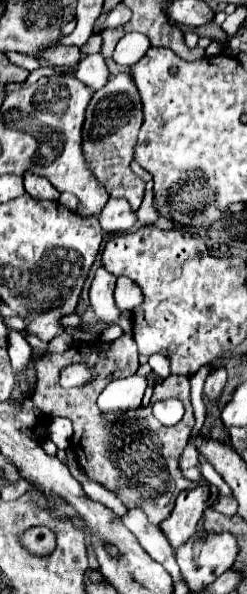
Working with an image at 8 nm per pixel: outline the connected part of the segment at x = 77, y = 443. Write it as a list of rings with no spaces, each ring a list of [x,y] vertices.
[[[122,334],[118,340],[114,340],[112,344],[104,346],[104,366],[102,366],[102,376],[98,376],[96,380],[92,380],[86,388],[82,390],[64,390],[60,384],[58,384],[58,378],[60,378],[60,368],[68,362],[74,362],[80,358],[80,346],[72,344],[64,354],[48,354],[48,356],[36,356],[38,364],[36,364],[36,392],[32,396],[34,404],[46,414],[46,416],[66,416],[72,420],[74,424],[74,436],[72,436],[72,452],[76,454],[80,466],[86,470],[86,474],[100,482],[104,488],[124,496],[124,504],[128,508],[134,508],[134,506],[148,506],[148,508],[142,508],[148,516],[148,520],[152,524],[160,524],[162,520],[166,520],[166,516],[170,516],[170,504],[174,504],[176,496],[194,486],[194,482],[186,480],[182,474],[180,474],[180,468],[178,468],[178,460],[180,460],[180,454],[182,450],[186,448],[186,442],[188,442],[188,436],[190,436],[190,430],[194,426],[194,412],[192,412],[192,404],[190,404],[190,382],[188,378],[180,376],[174,380],[178,380],[178,384],[174,384],[174,398],[182,400],[184,402],[184,408],[186,408],[186,414],[184,414],[184,420],[178,422],[176,426],[162,426],[154,414],[152,414],[152,408],[150,406],[140,406],[132,412],[100,412],[98,406],[96,406],[96,398],[98,394],[102,392],[102,388],[106,388],[106,384],[110,380],[116,380],[116,378],[122,378],[122,376],[132,376],[136,374],[138,370],[138,350],[136,350],[136,344],[134,344],[134,338],[132,334]]]

